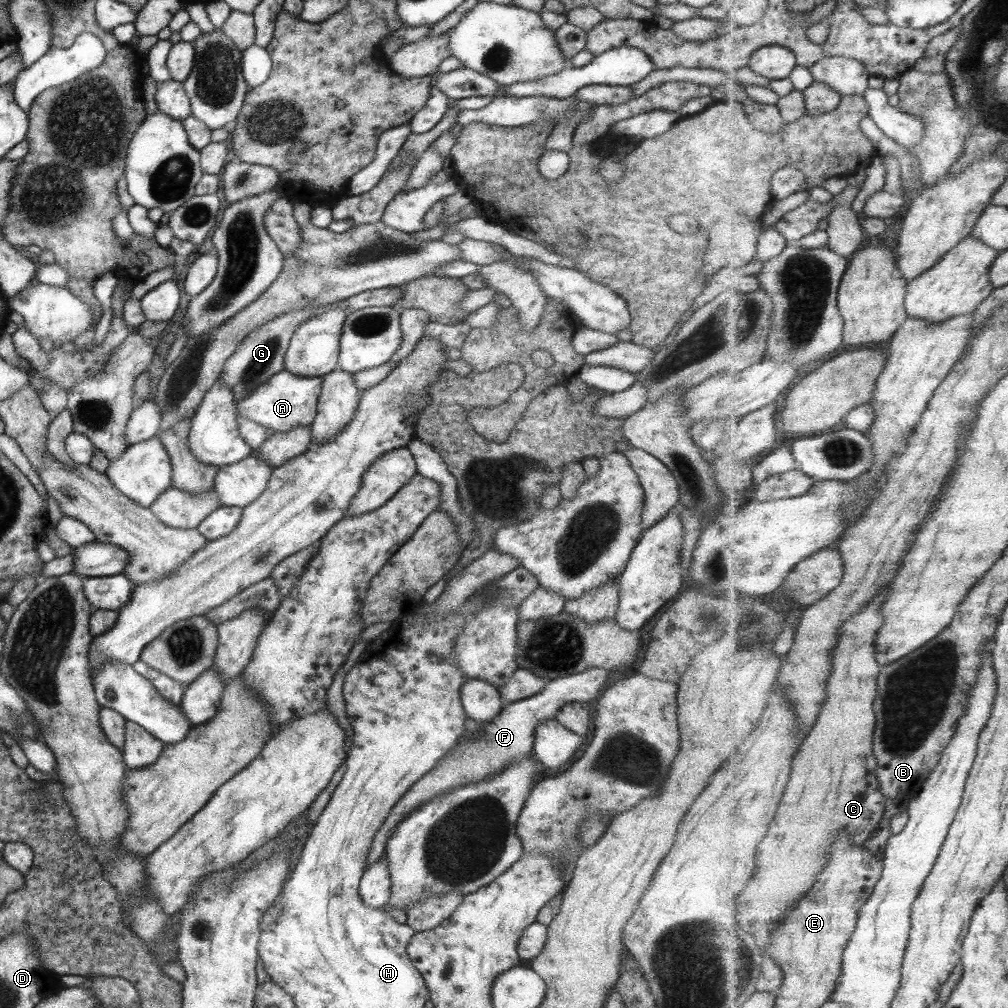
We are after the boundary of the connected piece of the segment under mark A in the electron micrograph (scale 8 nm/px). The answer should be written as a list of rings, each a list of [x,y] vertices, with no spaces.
[[[281,369],[236,404],[237,415],[274,433],[309,427],[316,416],[322,377],[304,377]]]

